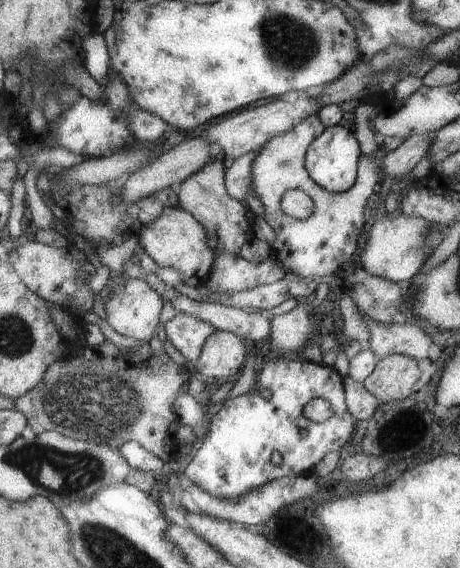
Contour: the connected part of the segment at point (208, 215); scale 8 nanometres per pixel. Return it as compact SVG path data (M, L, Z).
M210 160L200 170L187 176L175 189L177 193L177 207L189 212L203 228L205 241L214 257L225 253L236 256L240 247L249 242L251 226L249 226L249 210L239 200L227 194L224 184L224 168L221 161Z

